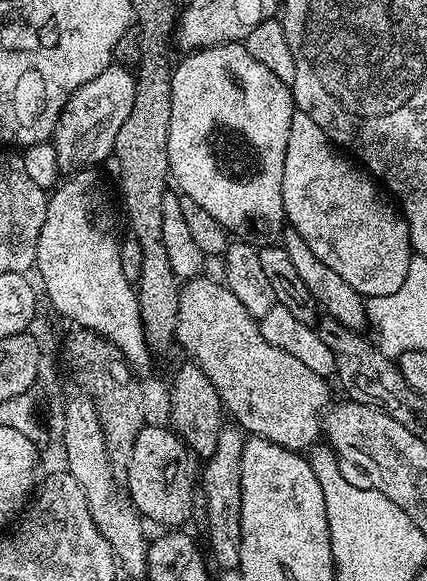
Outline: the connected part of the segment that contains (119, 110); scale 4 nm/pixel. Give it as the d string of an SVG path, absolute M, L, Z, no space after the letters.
M114 62L95 74L91 82L83 82L83 86L73 92L61 111L51 137L55 154L59 156L59 166L63 170L89 168L112 157L115 137L119 135L119 129L127 119L127 114L131 114L131 106L135 103L136 82L137 77L130 69Z

